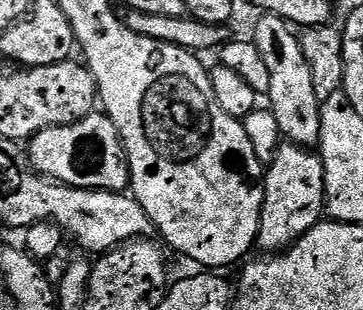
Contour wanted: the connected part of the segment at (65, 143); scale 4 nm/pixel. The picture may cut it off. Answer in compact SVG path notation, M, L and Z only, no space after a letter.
M104 112L88 114L74 126L52 126L47 130L40 130L35 137L28 139L27 153L29 163L42 178L62 186L74 186L80 190L116 190L118 192L130 189L129 157L125 154L125 145L115 124Z

